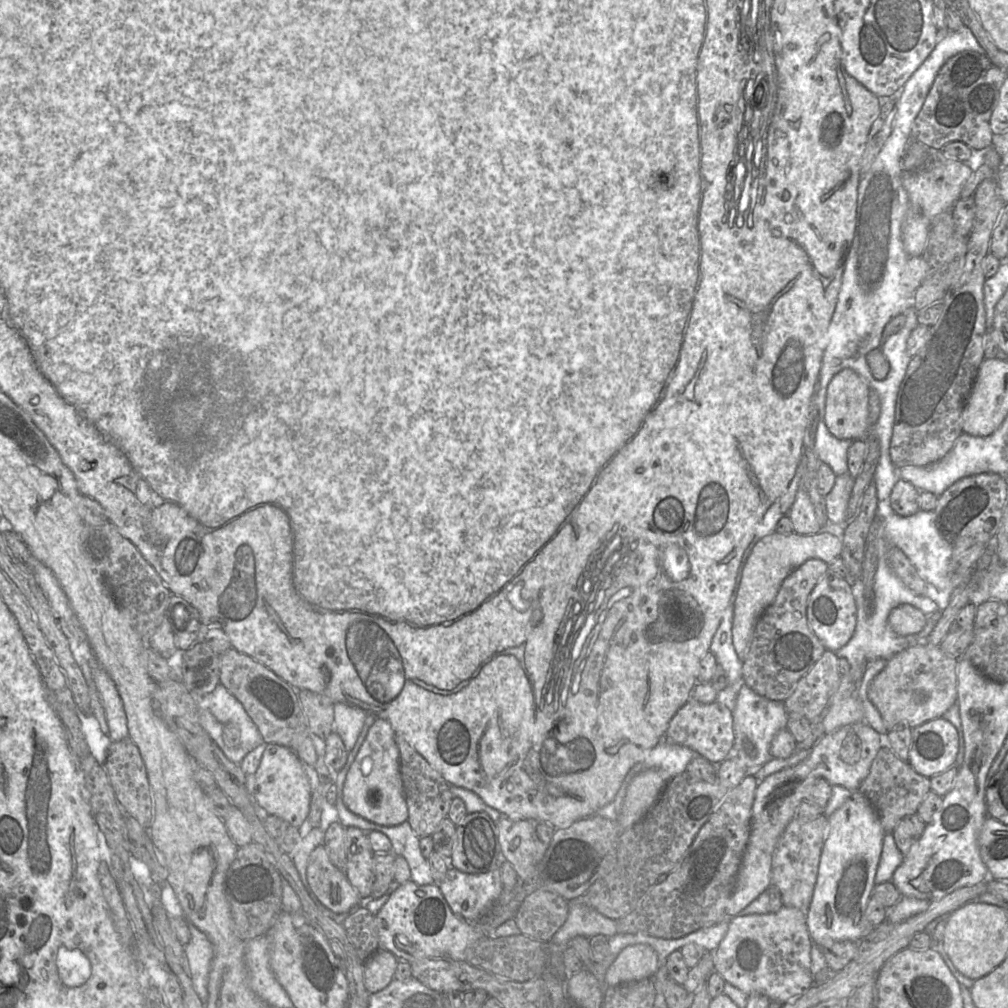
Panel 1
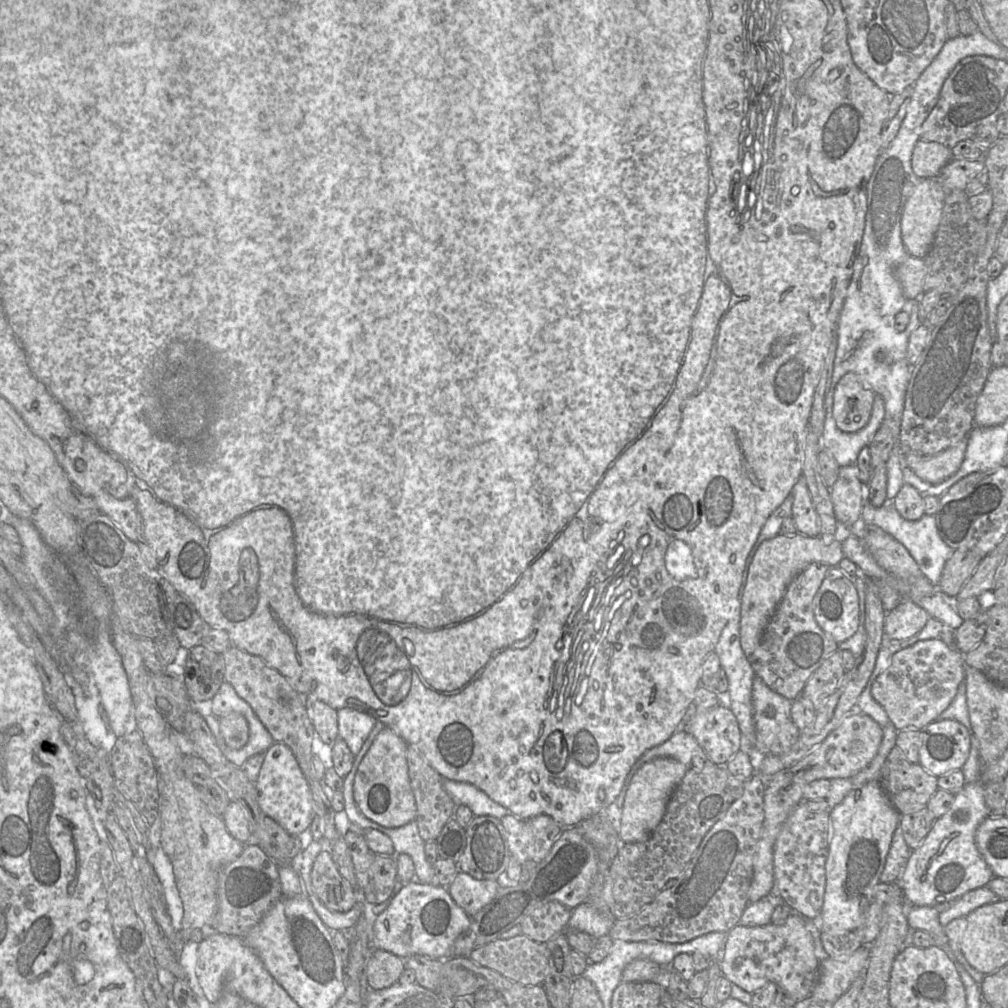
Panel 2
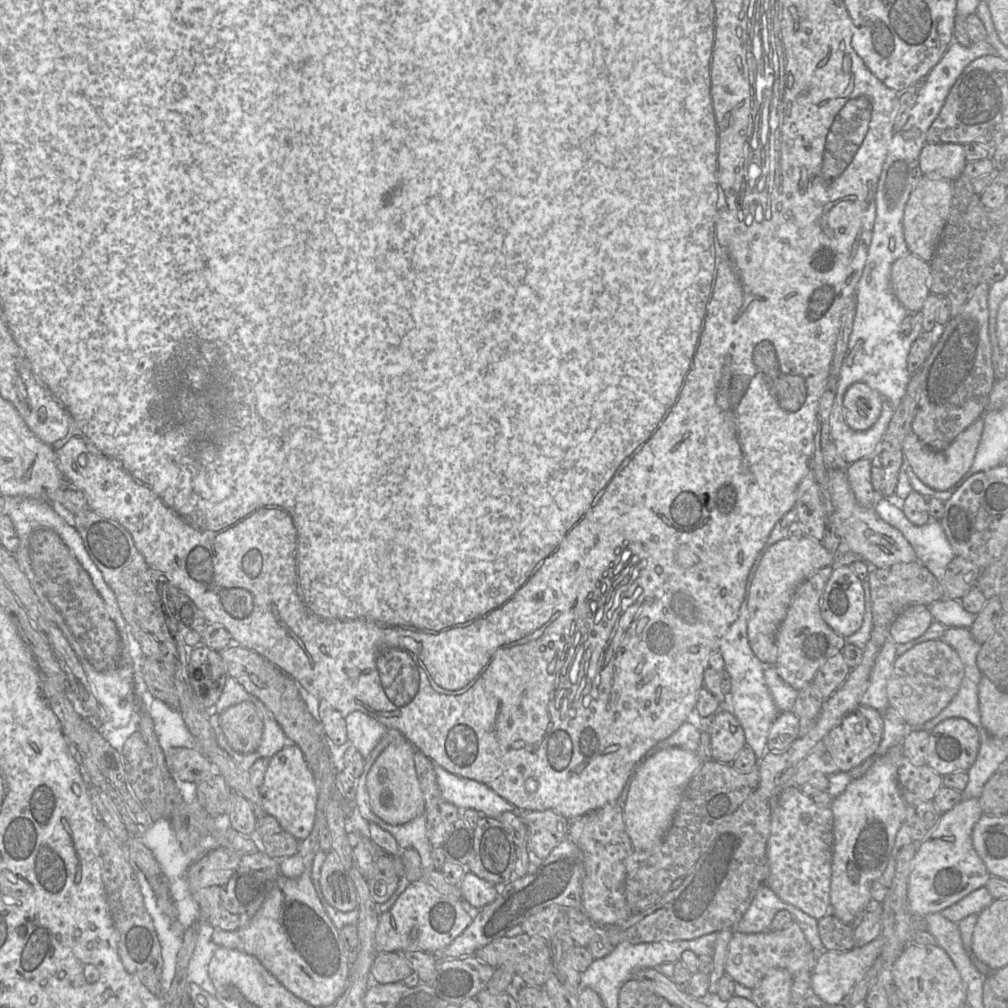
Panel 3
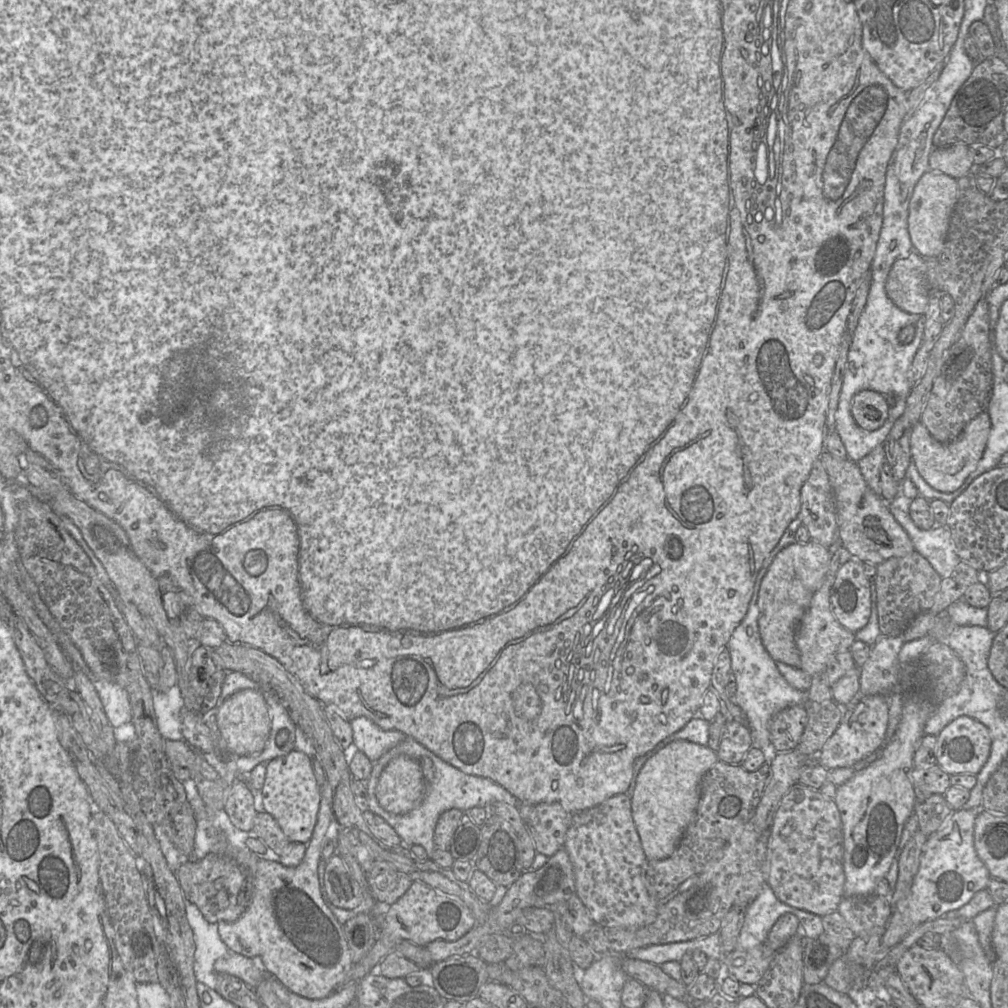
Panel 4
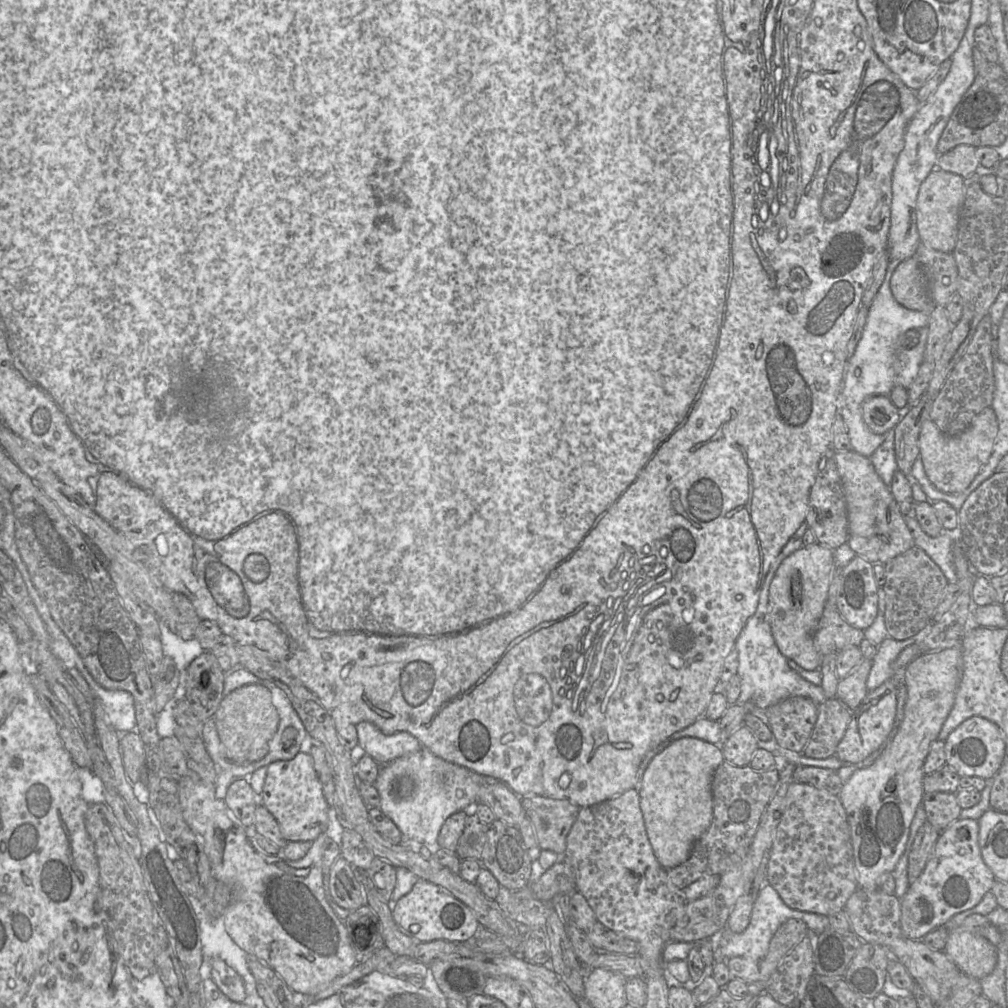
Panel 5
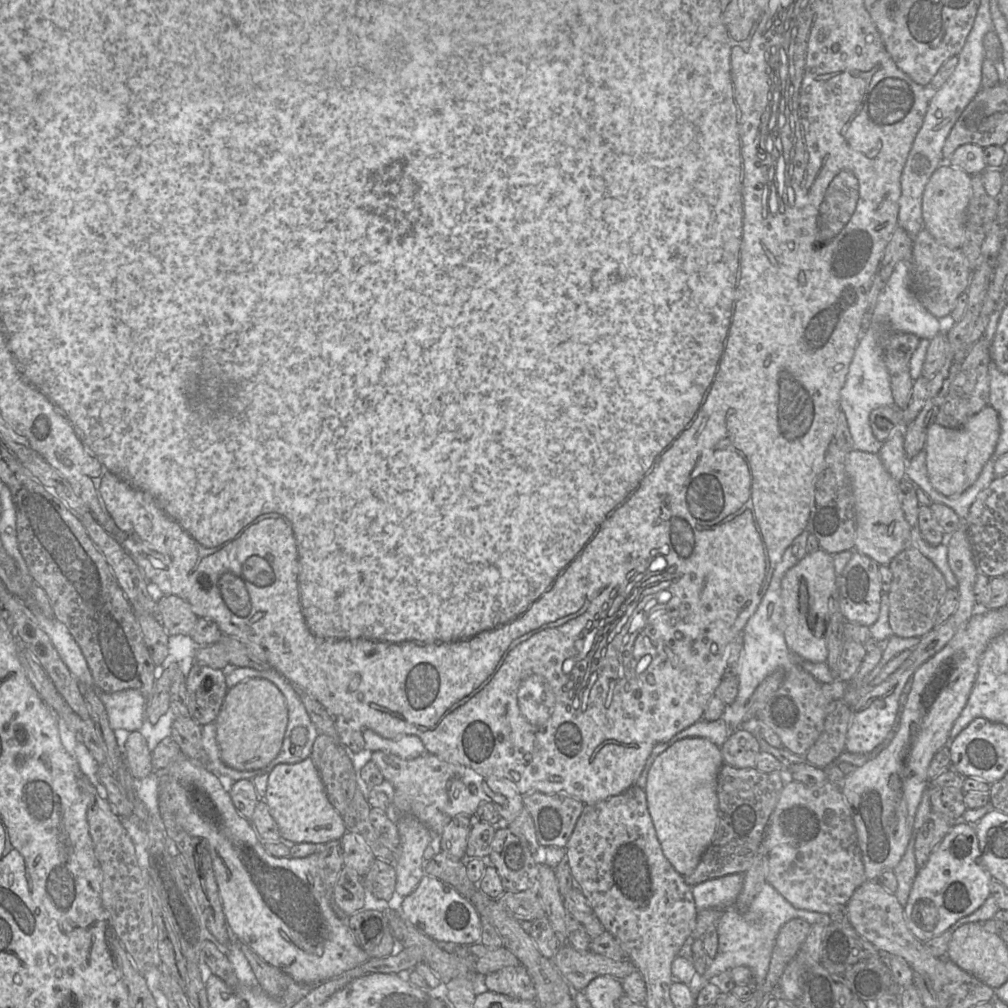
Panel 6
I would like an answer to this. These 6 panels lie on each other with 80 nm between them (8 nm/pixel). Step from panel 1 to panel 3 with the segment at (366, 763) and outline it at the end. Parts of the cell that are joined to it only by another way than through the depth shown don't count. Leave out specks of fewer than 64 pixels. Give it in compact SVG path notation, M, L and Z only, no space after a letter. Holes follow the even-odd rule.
M401 735L380 753L367 774L366 788L371 810L390 825L405 824L424 814L424 797L414 763L415 750L416 748Z

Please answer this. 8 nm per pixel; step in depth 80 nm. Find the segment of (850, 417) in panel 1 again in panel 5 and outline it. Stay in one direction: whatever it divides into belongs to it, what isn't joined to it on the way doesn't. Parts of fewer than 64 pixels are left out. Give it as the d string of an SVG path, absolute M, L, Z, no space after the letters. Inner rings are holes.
M883 395L869 397L863 402L862 417L871 432L884 435L901 419L900 410Z

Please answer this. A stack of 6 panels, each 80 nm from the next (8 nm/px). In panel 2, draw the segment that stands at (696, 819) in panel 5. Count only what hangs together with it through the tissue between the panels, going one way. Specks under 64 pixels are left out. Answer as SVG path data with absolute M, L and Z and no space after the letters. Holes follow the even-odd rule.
M660 757L640 766L629 784L620 819L620 839L625 843L646 841L661 822L667 803L688 767L679 761Z

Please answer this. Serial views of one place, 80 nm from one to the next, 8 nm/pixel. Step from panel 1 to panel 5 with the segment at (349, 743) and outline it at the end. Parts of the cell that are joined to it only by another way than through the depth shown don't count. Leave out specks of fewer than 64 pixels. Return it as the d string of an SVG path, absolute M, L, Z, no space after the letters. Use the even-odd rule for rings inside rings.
M370 722L355 725L358 734L358 746L379 765L386 765L403 755L419 751L419 740L408 732L383 734Z

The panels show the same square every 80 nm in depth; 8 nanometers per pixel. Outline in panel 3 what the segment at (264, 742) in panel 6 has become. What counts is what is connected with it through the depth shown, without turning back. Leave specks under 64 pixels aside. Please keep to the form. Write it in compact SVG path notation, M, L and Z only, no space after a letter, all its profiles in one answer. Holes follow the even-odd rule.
M244 701L219 714L219 725L230 748L241 754L257 750L263 735L263 720L252 702Z

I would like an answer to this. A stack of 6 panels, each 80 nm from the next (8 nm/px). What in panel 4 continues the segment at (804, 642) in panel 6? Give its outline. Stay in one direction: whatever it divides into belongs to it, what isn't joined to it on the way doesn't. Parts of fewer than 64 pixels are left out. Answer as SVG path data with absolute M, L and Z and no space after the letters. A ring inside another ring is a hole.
M811 539L805 544L793 543L786 546L768 567L758 592L758 625L762 643L775 662L800 668L796 631L813 595L824 582L829 561L828 548Z

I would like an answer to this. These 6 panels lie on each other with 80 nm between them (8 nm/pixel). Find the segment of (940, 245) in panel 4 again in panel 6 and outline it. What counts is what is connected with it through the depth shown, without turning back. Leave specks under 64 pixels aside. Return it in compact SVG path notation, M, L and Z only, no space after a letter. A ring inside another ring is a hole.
M942 162L929 179L922 198L923 226L933 237L948 248L960 248L965 237L967 207L972 194L971 175Z

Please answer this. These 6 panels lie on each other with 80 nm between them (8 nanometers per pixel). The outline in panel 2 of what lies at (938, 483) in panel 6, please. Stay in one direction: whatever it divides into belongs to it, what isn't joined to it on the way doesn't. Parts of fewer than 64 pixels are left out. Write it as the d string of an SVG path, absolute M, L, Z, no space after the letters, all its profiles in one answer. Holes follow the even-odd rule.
M965 437L957 444L932 456L914 452L905 453L904 464L910 467L922 480L938 484L959 470L964 460L967 444L968 439Z

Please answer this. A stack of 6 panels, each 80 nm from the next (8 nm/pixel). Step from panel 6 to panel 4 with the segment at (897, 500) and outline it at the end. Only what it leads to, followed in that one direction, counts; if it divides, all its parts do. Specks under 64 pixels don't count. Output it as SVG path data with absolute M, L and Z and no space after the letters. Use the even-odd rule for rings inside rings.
M825 450L818 460L822 462L827 471L833 489L839 540L855 559L878 566L892 557L904 557L915 550L907 532L890 512L889 503L867 485L856 462L849 459L839 459Z

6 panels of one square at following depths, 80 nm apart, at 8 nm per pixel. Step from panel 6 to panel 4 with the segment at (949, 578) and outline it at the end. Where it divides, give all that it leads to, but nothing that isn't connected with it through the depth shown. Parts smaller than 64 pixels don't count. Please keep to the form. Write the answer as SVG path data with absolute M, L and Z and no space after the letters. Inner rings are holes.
M889 504L889 510L907 532L915 551L931 564L941 579L949 577L960 562L949 529L936 525L930 530L922 530L902 508Z

